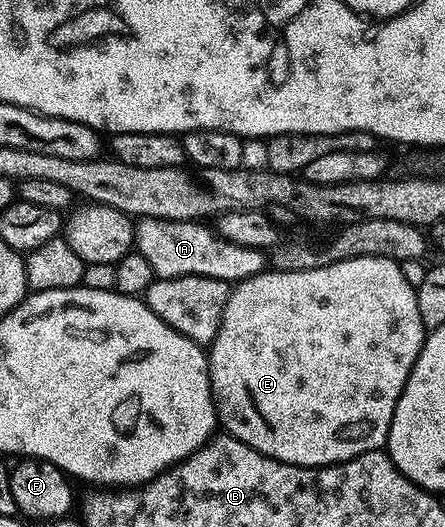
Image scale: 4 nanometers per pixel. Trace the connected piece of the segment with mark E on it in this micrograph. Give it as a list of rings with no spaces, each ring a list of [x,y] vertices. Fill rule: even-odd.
[[[362,256],[338,260],[336,264],[321,266],[317,270],[258,272],[256,276],[240,280],[232,287],[221,314],[221,324],[207,352],[211,396],[215,399],[218,423],[226,435],[236,436],[241,442],[253,446],[253,450],[274,460],[306,468],[325,468],[329,464],[342,464],[344,460],[352,460],[354,456],[366,452],[378,452],[387,443],[397,398],[401,398],[401,390],[405,390],[405,382],[417,362],[417,354],[421,354],[424,339],[425,329],[421,322],[421,310],[417,310],[417,294],[415,288],[405,282],[398,260]]]

